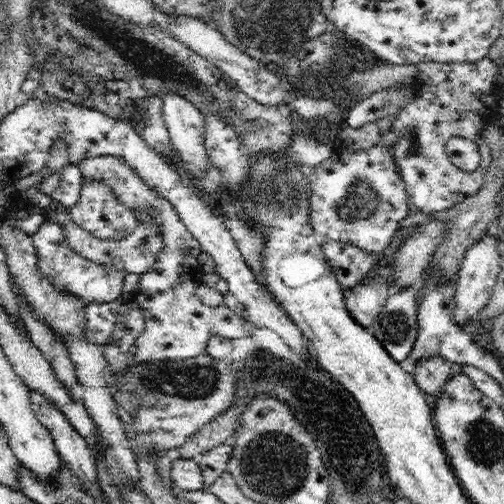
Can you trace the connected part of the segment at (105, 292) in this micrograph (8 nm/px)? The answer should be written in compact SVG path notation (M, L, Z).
M48 219L40 225L39 229L31 234L32 244L36 247L39 258L38 266L41 273L60 291L69 292L85 304L92 302L114 302L122 296L124 276L126 271L120 271L112 265L90 261L76 253L62 231L62 225L54 219Z

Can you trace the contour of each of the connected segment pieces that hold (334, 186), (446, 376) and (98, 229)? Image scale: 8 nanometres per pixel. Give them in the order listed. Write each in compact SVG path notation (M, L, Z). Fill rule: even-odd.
M372 146L368 150L350 151L336 148L334 154L308 171L310 179L310 218L308 223L322 240L343 240L377 257L389 245L391 233L399 229L399 222L408 214L405 182L396 173L397 163L392 148ZM356 180L368 182L380 194L375 214L354 222L346 222L346 186Z
M430 356L416 363L411 369L416 385L430 396L439 397L452 377L452 363L442 356Z
M86 177L82 178L80 197L76 205L68 209L73 222L102 240L122 240L131 235L138 224L134 212L118 201L110 185L106 185L105 182L90 181Z

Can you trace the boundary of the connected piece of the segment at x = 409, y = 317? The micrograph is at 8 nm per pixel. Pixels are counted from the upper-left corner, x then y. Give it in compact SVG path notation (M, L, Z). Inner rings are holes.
M413 286L393 291L370 330L390 357L403 365L407 362L417 338L418 311Z

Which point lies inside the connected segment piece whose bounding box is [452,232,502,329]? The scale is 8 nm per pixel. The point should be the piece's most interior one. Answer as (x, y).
(479, 270)

